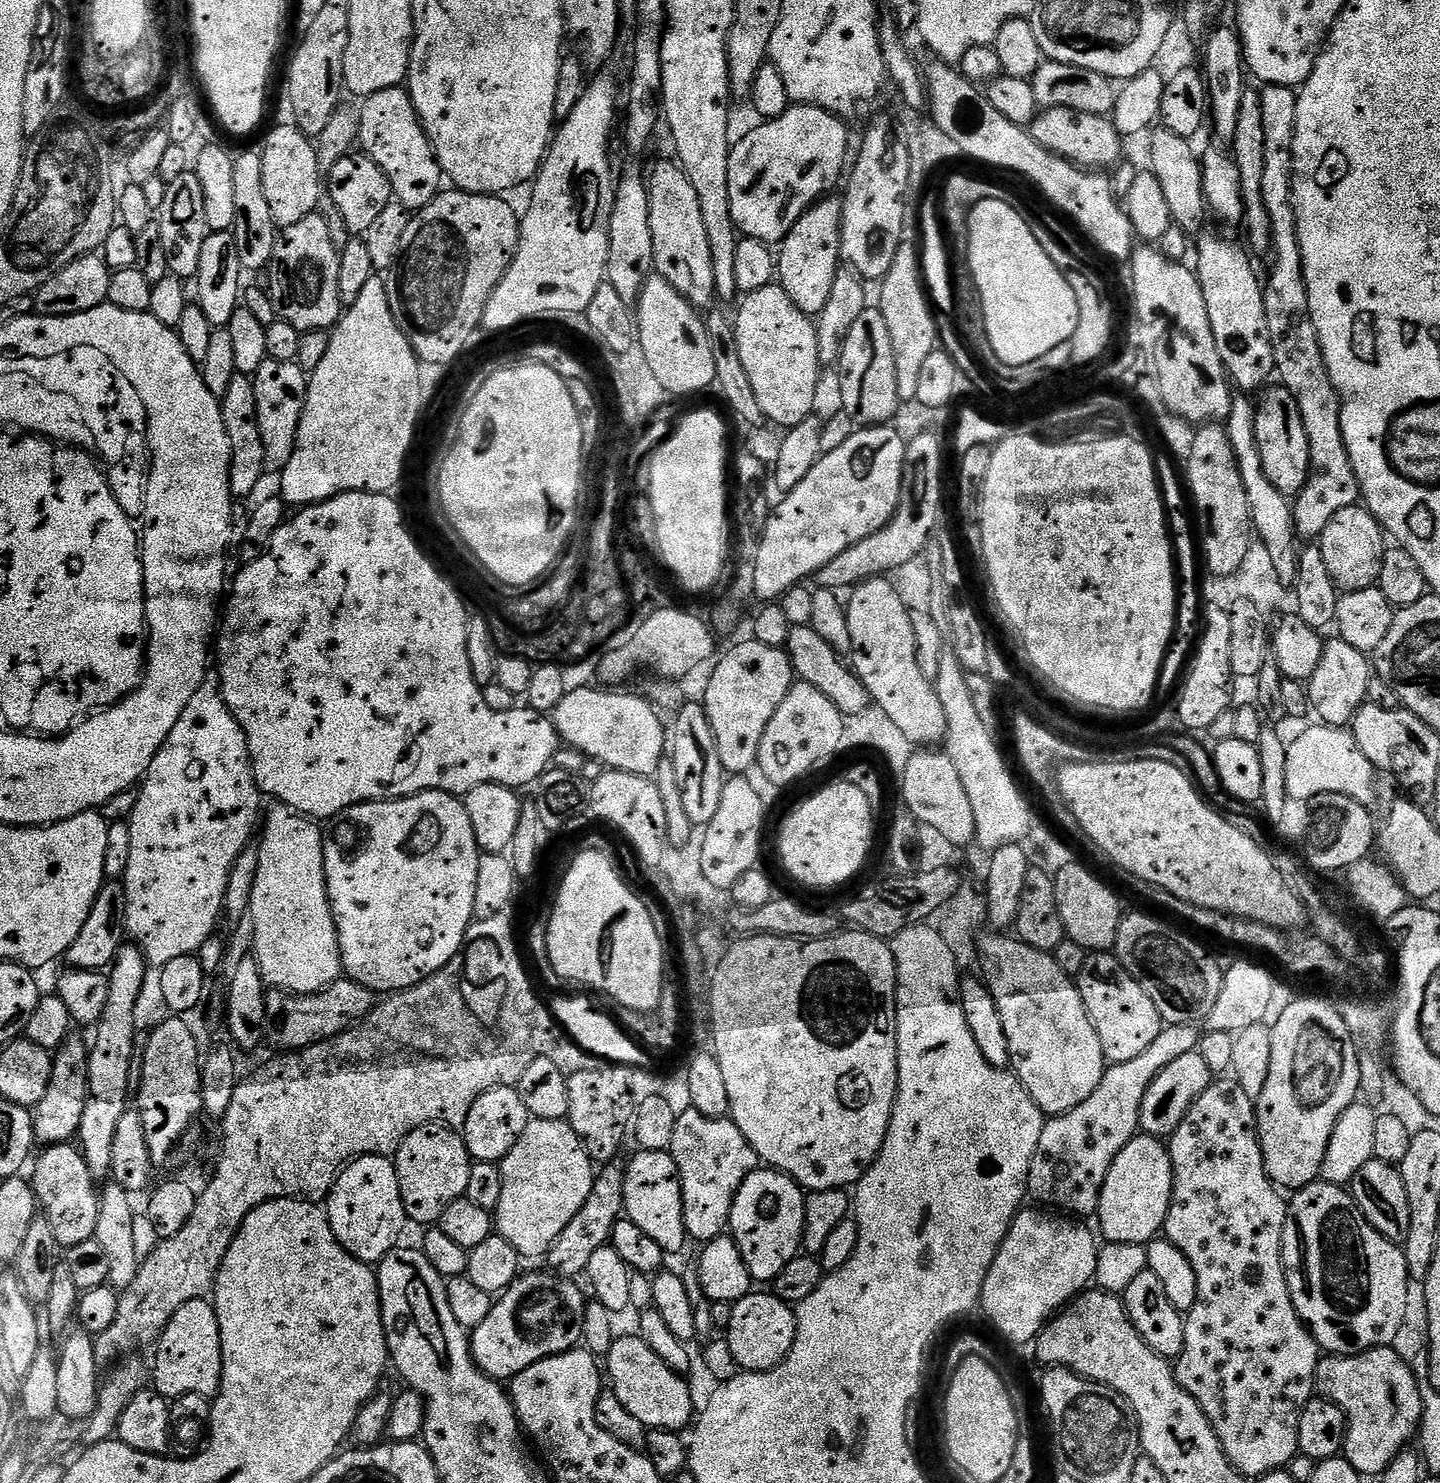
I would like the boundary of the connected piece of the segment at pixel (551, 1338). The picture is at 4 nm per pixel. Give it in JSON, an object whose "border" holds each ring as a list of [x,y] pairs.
{"border":[[[525,1271],[517,1276],[506,1291],[495,1297],[482,1326],[471,1329],[472,1361],[491,1380],[511,1381],[534,1362],[573,1351],[584,1339],[585,1289],[580,1289],[575,1279],[543,1271]]]}

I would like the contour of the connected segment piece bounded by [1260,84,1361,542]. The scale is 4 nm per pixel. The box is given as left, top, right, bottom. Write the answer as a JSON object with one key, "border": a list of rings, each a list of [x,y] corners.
{"border":[[[1269,84],[1260,92],[1260,101],[1262,102],[1262,131],[1266,134],[1266,170],[1262,170],[1262,202],[1266,202],[1266,214],[1270,214],[1270,226],[1272,227],[1270,256],[1272,273],[1268,276],[1268,282],[1266,278],[1266,283],[1263,285],[1266,321],[1270,328],[1270,339],[1274,348],[1275,375],[1279,383],[1293,395],[1298,404],[1309,443],[1311,476],[1305,482],[1299,495],[1295,497],[1291,507],[1295,535],[1301,541],[1312,542],[1323,534],[1326,526],[1330,526],[1330,518],[1334,518],[1338,510],[1346,510],[1358,503],[1361,499],[1360,483],[1354,474],[1354,466],[1350,462],[1350,454],[1346,450],[1346,442],[1342,436],[1340,395],[1336,392],[1334,382],[1330,382],[1326,358],[1318,342],[1318,330],[1314,330],[1314,322],[1310,318],[1310,298],[1306,290],[1302,250],[1298,242],[1298,222],[1292,201],[1292,151],[1298,122],[1298,92],[1296,88]]]}

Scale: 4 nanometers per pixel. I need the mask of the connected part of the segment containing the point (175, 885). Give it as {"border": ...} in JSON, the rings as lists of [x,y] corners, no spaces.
{"border":[[[209,674],[202,686],[198,686],[198,694],[182,710],[182,718],[178,718],[174,730],[170,730],[170,738],[166,738],[154,762],[150,762],[148,774],[136,794],[132,818],[127,821],[130,860],[122,877],[126,894],[124,931],[127,939],[142,950],[149,965],[162,969],[173,958],[197,955],[202,942],[217,931],[230,870],[238,854],[249,847],[248,839],[252,831],[254,836],[262,816],[262,793],[252,773],[246,734],[226,706],[218,674]]]}

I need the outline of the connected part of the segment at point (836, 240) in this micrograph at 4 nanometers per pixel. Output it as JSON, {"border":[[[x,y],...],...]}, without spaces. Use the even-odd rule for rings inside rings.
{"border":[[[832,198],[817,200],[804,212],[778,248],[778,283],[790,294],[790,302],[813,318],[819,317],[826,306],[834,278],[842,267],[843,206],[839,199],[828,199]]]}

